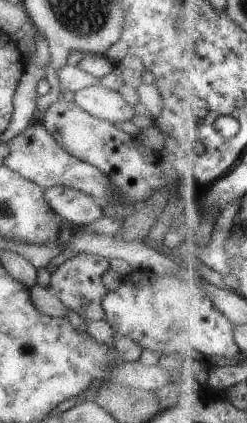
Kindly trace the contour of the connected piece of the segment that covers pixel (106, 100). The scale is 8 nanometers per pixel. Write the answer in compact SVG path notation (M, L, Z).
M101 85L88 86L74 92L74 102L90 115L112 123L131 121L136 115L118 91Z

